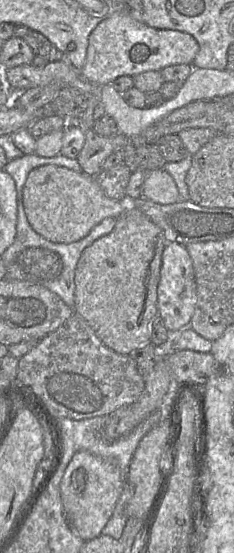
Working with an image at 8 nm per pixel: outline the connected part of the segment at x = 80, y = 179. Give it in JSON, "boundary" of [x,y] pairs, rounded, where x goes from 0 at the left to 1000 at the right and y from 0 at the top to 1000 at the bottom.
{"boundary":[[[239,298],[171,300],[120,315],[98,336],[98,371],[137,412],[231,439],[346,434],[440,396],[504,394],[543,376],[538,358],[466,358],[406,318]]]}

